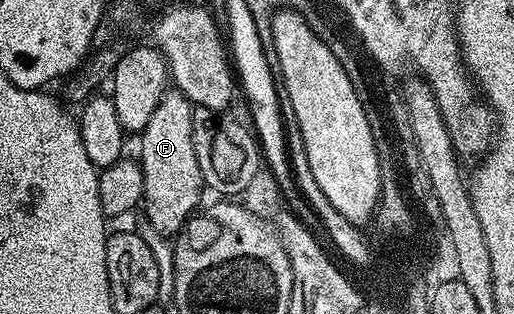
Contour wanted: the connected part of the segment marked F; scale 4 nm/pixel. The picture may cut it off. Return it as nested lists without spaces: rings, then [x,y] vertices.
[[[166,93],[159,108],[155,108],[151,120],[147,120],[147,128],[139,134],[139,161],[145,189],[143,211],[145,210],[145,218],[153,225],[157,234],[176,235],[202,205],[203,183],[199,172],[199,160],[195,160],[195,144],[191,144],[191,120],[194,109],[193,103],[184,94]]]

